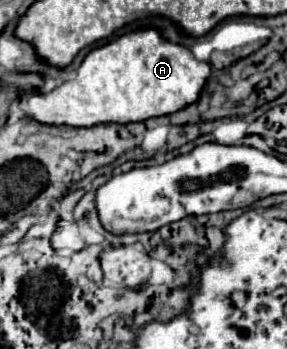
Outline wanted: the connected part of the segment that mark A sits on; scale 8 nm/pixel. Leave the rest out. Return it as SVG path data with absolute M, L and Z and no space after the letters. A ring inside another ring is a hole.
M139 30L119 36L117 40L95 48L87 54L75 80L61 84L49 94L27 92L21 108L43 124L95 126L95 124L129 124L153 116L173 114L187 104L197 102L211 66L195 60L189 48L171 44L157 30Z

